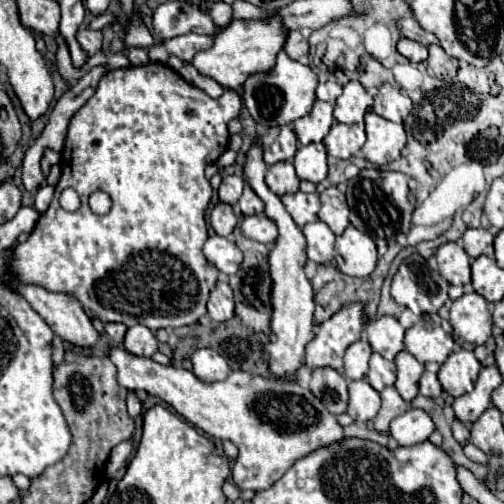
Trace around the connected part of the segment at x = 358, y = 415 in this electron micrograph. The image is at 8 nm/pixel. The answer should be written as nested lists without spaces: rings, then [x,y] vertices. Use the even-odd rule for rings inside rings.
[[[355,380],[349,382],[349,408],[347,414],[355,422],[369,422],[375,418],[375,414],[381,408],[379,392],[371,388],[367,380]]]

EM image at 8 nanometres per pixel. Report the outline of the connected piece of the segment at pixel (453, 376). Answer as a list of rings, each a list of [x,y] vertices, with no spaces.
[[[461,348],[459,352],[449,354],[449,358],[441,364],[437,378],[443,386],[443,390],[447,394],[451,394],[453,398],[457,398],[457,396],[473,390],[479,370],[481,370],[481,364],[475,358],[475,354],[471,350]]]

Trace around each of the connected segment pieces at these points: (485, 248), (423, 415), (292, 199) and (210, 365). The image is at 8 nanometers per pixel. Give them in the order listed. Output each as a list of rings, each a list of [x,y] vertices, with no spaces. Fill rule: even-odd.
[[[467,228],[463,234],[463,248],[471,258],[477,258],[481,254],[493,258],[493,236],[485,228]]]
[[[411,408],[405,414],[397,416],[389,428],[391,436],[399,442],[399,446],[413,446],[425,442],[433,430],[433,420],[429,420],[429,414],[419,408]]]
[[[305,192],[285,194],[285,196],[281,196],[281,202],[299,228],[303,228],[309,222],[315,222],[317,212],[321,208],[319,196],[317,194],[305,194]]]
[[[201,348],[191,356],[193,362],[193,372],[197,374],[197,378],[209,382],[209,380],[225,380],[225,376],[229,374],[229,364],[227,360],[217,354],[211,348]]]

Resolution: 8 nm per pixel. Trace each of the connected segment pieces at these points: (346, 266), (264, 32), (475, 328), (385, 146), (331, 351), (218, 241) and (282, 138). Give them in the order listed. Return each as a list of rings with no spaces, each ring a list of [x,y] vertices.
[[[347,226],[347,230],[337,236],[335,250],[341,256],[337,266],[347,276],[369,276],[377,266],[375,242],[355,226]]]
[[[273,16],[273,20],[265,20],[265,24],[261,24],[261,20],[235,20],[215,38],[213,48],[197,52],[189,64],[195,66],[201,76],[209,76],[223,88],[235,90],[247,80],[247,76],[269,72],[269,68],[273,68],[273,60],[283,48],[285,36],[287,32],[281,28],[281,20],[277,20],[277,16]]]
[[[469,292],[453,300],[449,322],[453,326],[455,342],[463,346],[479,346],[491,338],[491,312],[485,298],[477,292]]]
[[[367,112],[365,130],[367,130],[367,142],[363,146],[365,160],[373,162],[375,166],[383,166],[401,156],[401,150],[405,146],[403,124],[395,124],[377,116],[375,112]]]
[[[361,304],[341,308],[327,322],[315,326],[315,338],[307,344],[305,364],[309,368],[335,368],[343,372],[343,354],[349,344],[361,338],[365,316]]]
[[[209,236],[209,240],[203,246],[205,258],[215,264],[225,274],[235,274],[239,270],[239,264],[243,262],[243,252],[235,246],[235,242],[223,238],[223,236]]]
[[[275,126],[269,128],[261,136],[261,148],[263,148],[263,160],[267,166],[291,160],[297,152],[297,138],[291,126]]]

